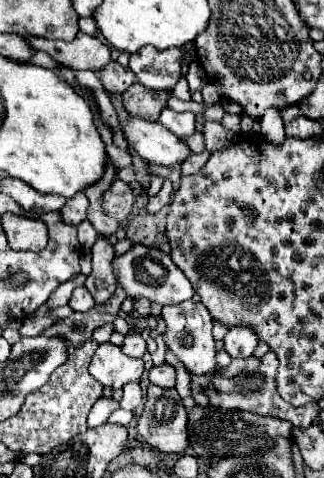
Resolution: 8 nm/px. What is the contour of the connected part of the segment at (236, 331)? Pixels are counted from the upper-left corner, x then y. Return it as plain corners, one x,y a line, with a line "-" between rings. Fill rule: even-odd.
233,327
231,331
227,331
223,341
225,341
223,349
229,353
231,359
251,357
259,343
255,331
251,331
249,327

